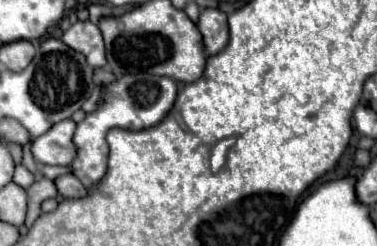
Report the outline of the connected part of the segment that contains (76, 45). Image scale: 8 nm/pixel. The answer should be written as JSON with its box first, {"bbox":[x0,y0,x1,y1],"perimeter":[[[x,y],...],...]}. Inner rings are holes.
{"bbox":[61,20,105,68],"perimeter":[[[89,20],[85,22],[75,22],[61,38],[69,48],[85,54],[87,62],[93,68],[99,68],[105,64],[105,44],[103,44],[103,36],[101,30],[91,24]]]}

